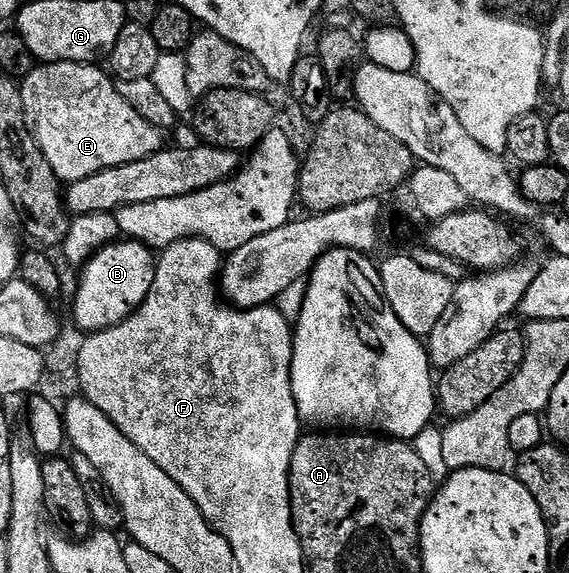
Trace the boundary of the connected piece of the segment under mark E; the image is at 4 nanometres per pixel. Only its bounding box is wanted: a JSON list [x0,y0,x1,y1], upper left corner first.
[21,62,165,184]

